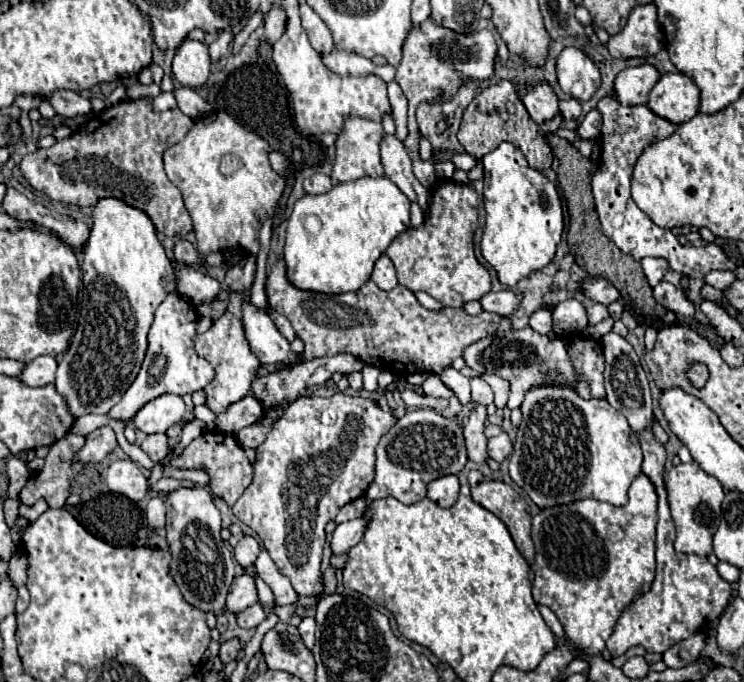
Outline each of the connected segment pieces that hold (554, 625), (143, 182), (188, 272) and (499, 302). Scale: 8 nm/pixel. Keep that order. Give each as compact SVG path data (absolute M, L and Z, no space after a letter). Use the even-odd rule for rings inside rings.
M537 606L539 608L539 612L541 612L541 616L543 616L543 620L545 620L545 624L559 636L559 638L563 638L565 634L563 634L563 626L561 626L561 622L557 620L557 616L547 608L547 606Z
M123 100L89 120L83 128L51 148L37 148L21 160L27 182L45 196L77 206L93 206L101 196L117 196L149 214L155 228L169 238L191 232L191 216L183 204L179 188L165 176L163 152L181 142L193 120L179 108L155 114L149 102Z
M189 264L175 266L175 282L177 282L177 294L189 300L193 306L209 304L217 300L221 292L219 280L203 274L199 268Z
M507 288L501 292L489 292L479 302L481 302L483 310L487 310L487 312L495 312L499 316L509 316L519 308L521 294Z

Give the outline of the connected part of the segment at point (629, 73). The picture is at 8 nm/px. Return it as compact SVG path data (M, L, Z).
M651 64L625 68L615 78L615 96L623 106L647 104L647 96L657 80L659 72Z

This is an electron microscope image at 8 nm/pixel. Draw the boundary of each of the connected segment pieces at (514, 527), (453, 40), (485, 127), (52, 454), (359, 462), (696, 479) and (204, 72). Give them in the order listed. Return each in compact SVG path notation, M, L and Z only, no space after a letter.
M501 480L479 482L471 488L471 496L477 504L493 512L507 526L517 550L531 564L535 550L531 540L531 516L527 500Z
M431 16L425 24L415 26L403 46L403 60L397 66L395 82L401 86L408 100L407 123L409 134L403 142L405 150L412 160L415 177L429 188L436 180L434 165L431 161L422 161L419 154L419 128L416 121L416 110L419 102L441 104L451 100L457 94L459 86L467 80L489 80L495 74L495 56L497 42L489 30L477 30L471 34L459 34L451 28L437 24Z
M501 80L497 84L491 84L467 106L463 120L461 120L461 128L457 132L457 138L463 144L465 152L475 158L481 158L487 152L495 150L501 142L511 142L517 148L521 148L529 166L539 172L549 168L553 162L553 154L551 154L547 140L537 136L537 124L529 118L521 98L517 96L515 84L509 80Z
M67 434L65 438L57 440L45 458L45 468L39 474L31 476L23 486L19 494L21 502L31 506L39 498L45 498L51 508L63 508L73 482L71 460L83 444L85 438L77 434Z
M343 392L329 398L305 396L295 400L285 410L265 442L255 450L257 458L253 462L253 482L235 502L233 514L257 532L279 570L291 578L291 584L299 596L321 594L323 584L319 562L325 546L325 524L337 516L341 506L361 496L373 482L375 446L381 436L395 426L395 422L397 416L391 410L383 410L371 398L347 396Z
M689 462L689 464L673 466L669 470L665 480L665 490L669 498L671 518L677 530L675 552L709 556L713 552L713 536L717 532L719 518L721 518L721 502L723 502L721 482L715 476L703 472L703 468L697 462Z
M185 40L173 58L173 70L175 78L189 88L199 88L207 82L209 78L209 52L203 42L195 40Z

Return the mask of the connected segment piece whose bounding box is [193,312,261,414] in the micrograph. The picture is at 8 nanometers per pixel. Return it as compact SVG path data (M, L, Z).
M225 312L219 320L215 320L211 324L211 328L207 332L195 336L193 348L201 358L205 358L215 368L215 378L203 388L205 396L207 396L205 406L209 410L213 410L215 414L225 412L225 408L229 404L233 404L249 394L251 382L255 380L261 364L259 364L257 356L251 352L251 348L245 340L245 334L241 332L241 320L237 316L233 316L231 312Z

